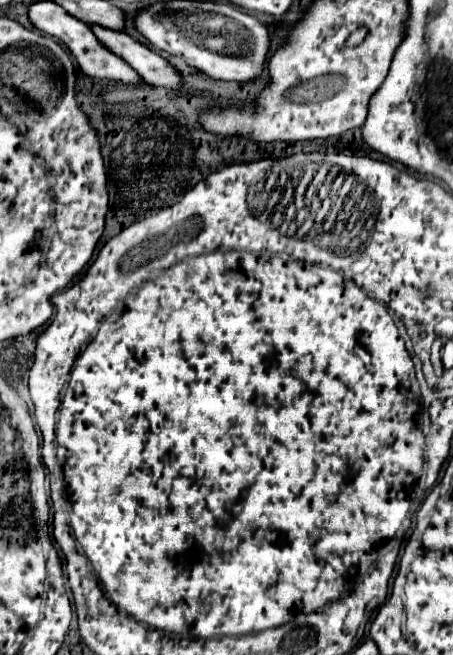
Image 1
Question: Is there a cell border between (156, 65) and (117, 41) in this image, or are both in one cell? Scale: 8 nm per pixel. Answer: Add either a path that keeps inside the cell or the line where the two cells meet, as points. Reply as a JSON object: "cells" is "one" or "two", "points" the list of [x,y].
{"cells":"one","points":[[136,54]]}

